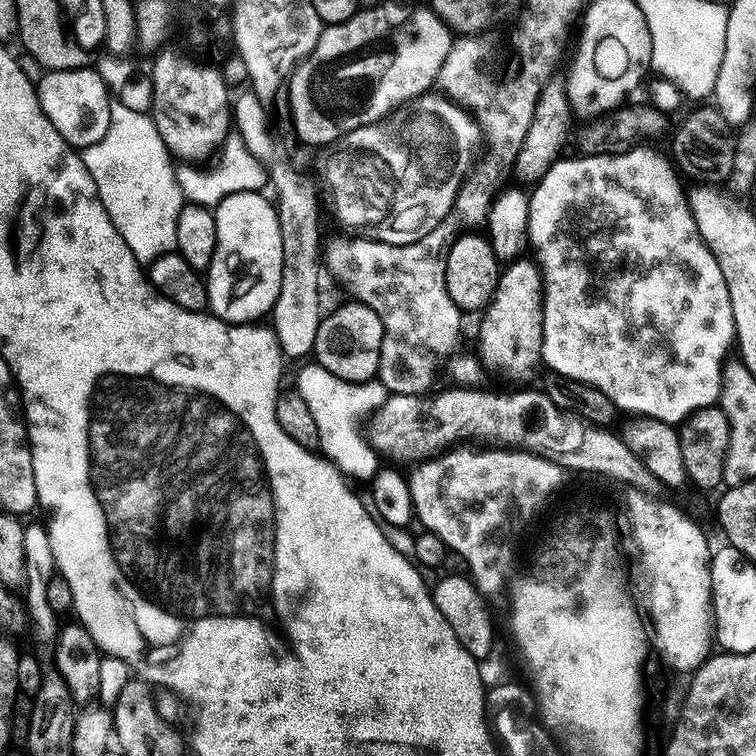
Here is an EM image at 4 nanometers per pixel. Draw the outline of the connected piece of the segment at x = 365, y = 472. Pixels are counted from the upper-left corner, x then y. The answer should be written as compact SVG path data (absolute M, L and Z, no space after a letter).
M308 362L302 367L296 380L296 391L302 394L314 422L318 425L319 449L341 473L352 479L371 481L380 468L380 458L369 439L361 434L358 426L365 416L369 417L385 403L389 393L379 379L366 383L348 383L332 374L320 364Z

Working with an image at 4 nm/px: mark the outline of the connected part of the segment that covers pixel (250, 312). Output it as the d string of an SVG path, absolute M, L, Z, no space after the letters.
M263 191L230 194L214 208L216 214L216 245L214 258L206 270L208 308L211 315L227 324L256 322L267 317L275 306L279 287L282 286L282 232L279 230L277 206L264 197Z

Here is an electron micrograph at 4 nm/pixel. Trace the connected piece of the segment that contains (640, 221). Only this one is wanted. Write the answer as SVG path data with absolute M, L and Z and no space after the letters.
M633 146L633 147L631 147L631 148L629 148L629 149L628 149L628 151L627 151L627 152L603 152L603 153L602 153L602 154L598 154L598 155L597 155L597 156L582 156L582 155L579 155L579 154L572 154L572 157L570 157L570 158L569 158L569 160L564 160L564 159L565 159L565 158L557 158L557 160L555 160L555 161L554 161L554 162L553 162L553 164L551 164L551 165L550 165L550 167L548 167L548 169L547 169L547 170L546 170L546 174L542 174L542 178L541 178L541 179L540 179L540 180L538 180L538 181L535 181L535 184L534 184L534 187L533 187L533 188L536 188L536 189L534 189L534 190L533 190L533 189L531 189L531 192L530 192L530 195L529 195L529 197L528 197L528 238L527 238L527 243L528 243L528 244L529 244L529 245L530 245L530 246L531 246L531 248L532 248L532 246L533 246L533 248L534 248L534 249L535 249L535 250L536 250L536 256L535 256L535 255L534 255L534 260L535 260L535 263L536 263L536 264L537 264L537 265L539 265L539 267L540 267L540 268L541 268L541 269L542 269L542 275L543 275L543 278L544 278L544 337L543 337L543 338L542 338L542 360L543 360L543 363L544 363L544 364L545 364L545 365L546 365L546 364L547 364L547 363L548 363L548 364L549 364L549 366L550 366L550 367L552 367L552 369L551 369L551 371L552 371L552 372L553 372L553 373L555 373L555 375L558 375L558 376L565 376L565 377L566 377L566 378L570 378L570 379L571 379L571 380L577 380L577 381L578 381L578 382L582 382L582 383L583 383L583 384L589 384L589 385L590 385L590 386L594 386L594 387L595 387L595 388L597 388L597 389L598 389L598 390L602 390L602 394L606 394L606 398L610 398L610 402L614 402L614 403L615 403L615 404L616 404L616 406L617 406L617 409L619 409L619 411L620 411L620 412L621 412L621 413L624 413L624 412L632 412L632 413L628 413L628 414L635 414L635 415L636 415L636 416L637 416L637 417L640 417L640 418L647 418L647 419L649 419L649 420L661 420L661 421L662 421L662 422L666 422L666 423L667 423L667 424L670 424L670 425L673 425L673 426L676 426L676 425L679 425L679 424L680 424L680 423L681 423L681 422L682 422L682 421L684 421L684 419L685 419L685 418L687 418L687 417L688 417L688 416L690 416L690 415L692 415L692 413L693 413L693 412L697 412L697 410L698 410L698 409L700 409L700 408L710 408L710 407L713 407L713 405L715 405L715 404L716 404L716 403L717 403L717 401L719 401L719 399L720 399L720 384L721 384L721 383L723 383L723 381L724 381L724 365L725 365L725 363L726 363L726 361L727 361L727 360L728 360L728 359L729 359L729 356L728 356L728 347L730 347L730 346L731 346L731 347L733 347L733 344L734 344L734 341L735 341L735 338L736 338L736 327L735 327L735 326L734 326L734 314L733 314L733 313L732 313L732 303L731 303L731 302L730 302L730 290L729 290L729 289L728 289L728 287L727 287L727 286L726 286L726 278L722 278L722 270L718 270L718 262L717 262L717 261L716 261L716 259L715 259L715 258L714 258L714 254L710 254L710 250L709 250L709 249L708 249L708 247L707 247L707 246L706 246L706 245L705 245L705 244L704 244L704 240L703 240L703 238L701 238L701 237L700 237L700 235L699 235L699 234L698 234L698 226L697 226L697 225L696 225L696 223L695 223L695 222L694 222L694 218L693 218L693 217L692 217L692 211L691 211L691 210L690 210L690 206L689 206L689 205L688 205L688 198L687 198L687 195L686 195L686 190L685 190L685 187L684 187L684 186L682 186L682 187L681 187L681 186L680 186L680 184L679 184L679 182L678 182L678 181L676 181L676 174L677 174L677 171L676 171L676 170L675 170L675 169L674 169L674 168L673 168L673 165L672 165L672 164L671 164L671 163L669 163L669 164L670 164L670 165L668 165L668 164L667 164L667 162L666 162L666 161L664 161L664 160L663 160L663 158L662 158L662 157L660 157L660 156L659 156L659 154L658 154L658 153L656 153L656 152L651 152L651 150L650 150L650 149L648 149L648 148L640 148L640 147L641 147L641 146Z

